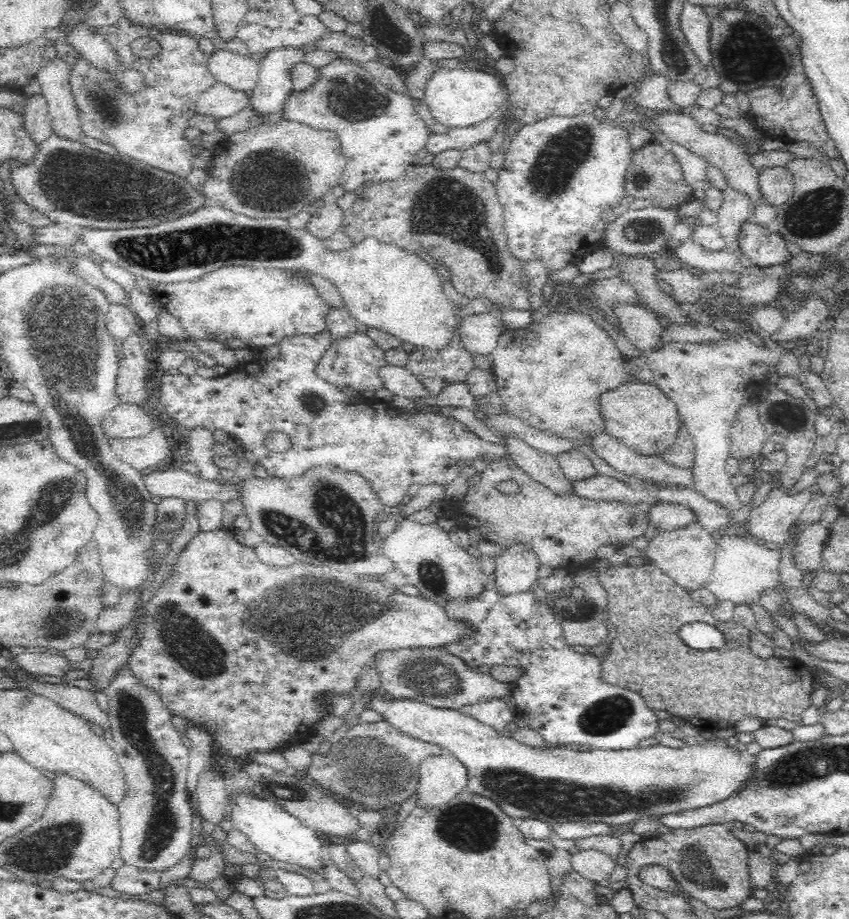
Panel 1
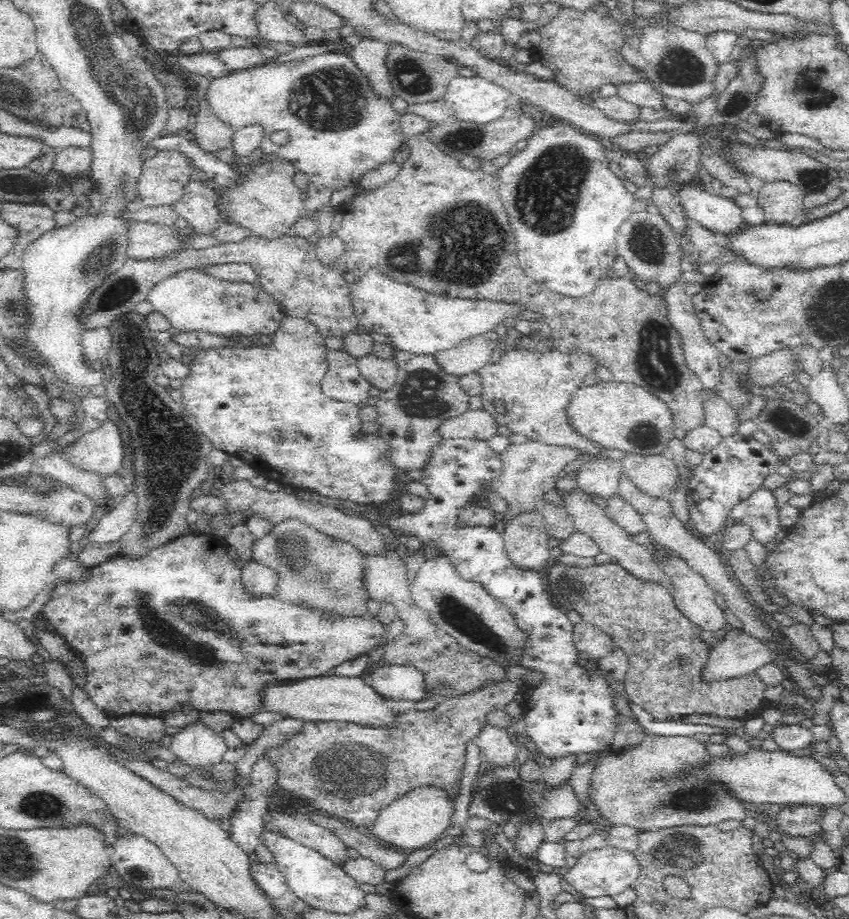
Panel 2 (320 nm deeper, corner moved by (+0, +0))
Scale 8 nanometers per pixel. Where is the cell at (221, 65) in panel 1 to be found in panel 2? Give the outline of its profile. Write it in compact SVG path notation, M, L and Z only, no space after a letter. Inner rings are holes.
M204 51L200 54L182 54L176 57L176 62L187 76L190 73L205 76L210 79L224 78L232 70L218 57L218 52Z

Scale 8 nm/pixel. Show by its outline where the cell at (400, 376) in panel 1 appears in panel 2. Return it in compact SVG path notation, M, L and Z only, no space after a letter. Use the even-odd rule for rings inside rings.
M370 354L357 359L357 365L372 387L386 392L398 385L398 365L393 360L382 360Z

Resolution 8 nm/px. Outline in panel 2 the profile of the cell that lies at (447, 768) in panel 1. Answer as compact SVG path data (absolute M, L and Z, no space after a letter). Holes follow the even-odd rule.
M437 784L417 786L385 806L367 832L385 845L402 847L407 852L424 848L451 826L450 818L456 812L455 798L447 788Z

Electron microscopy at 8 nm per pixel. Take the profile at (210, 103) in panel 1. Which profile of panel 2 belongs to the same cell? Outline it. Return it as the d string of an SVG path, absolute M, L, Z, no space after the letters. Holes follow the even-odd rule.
M347 51L314 54L300 60L233 71L224 78L210 80L206 102L221 122L230 124L235 130L261 124L265 132L258 153L275 154L291 161L297 170L312 180L322 180L322 196L310 196L304 202L308 214L316 208L316 198L328 205L330 194L347 187L358 188L364 174L382 164L392 163L402 142L407 143L406 134L400 126L402 114L392 108L388 97L376 92L371 80L356 66ZM279 131L286 131L290 135L288 142L282 146L270 139L272 134Z

